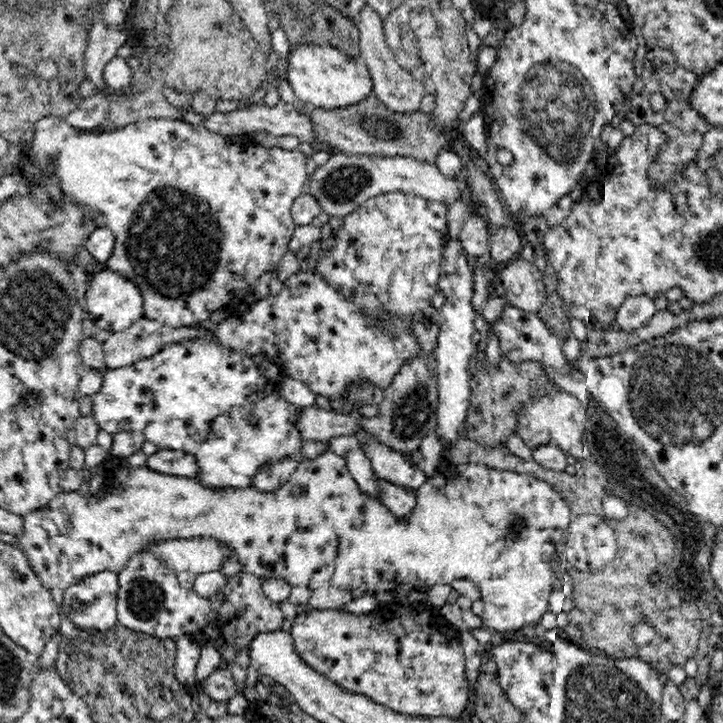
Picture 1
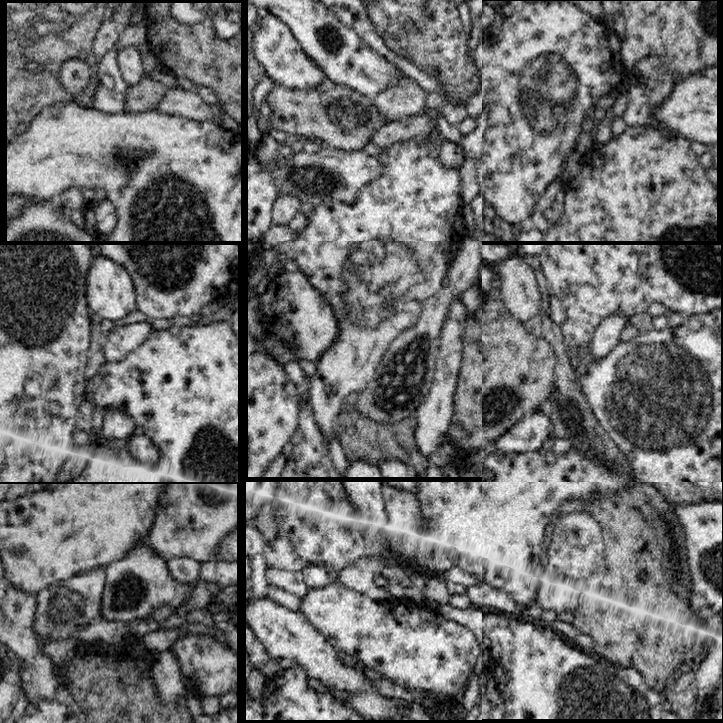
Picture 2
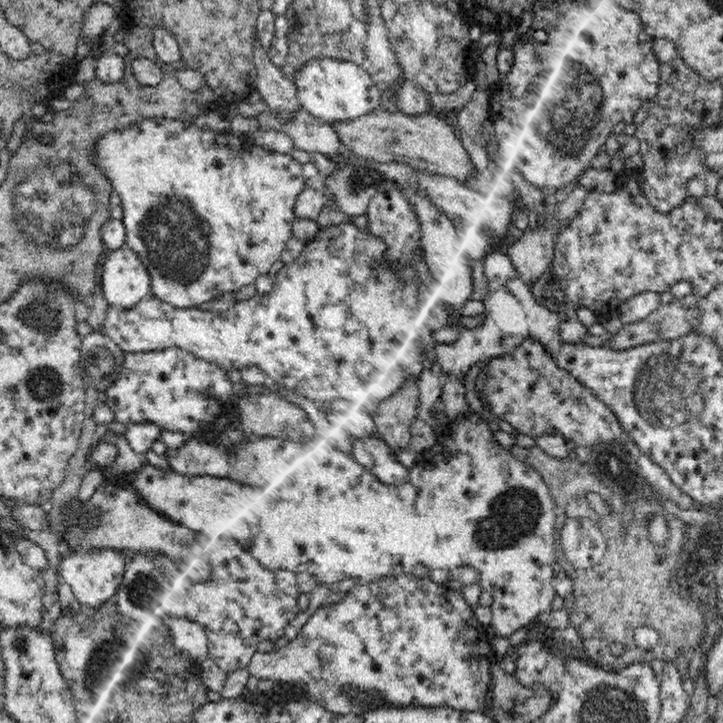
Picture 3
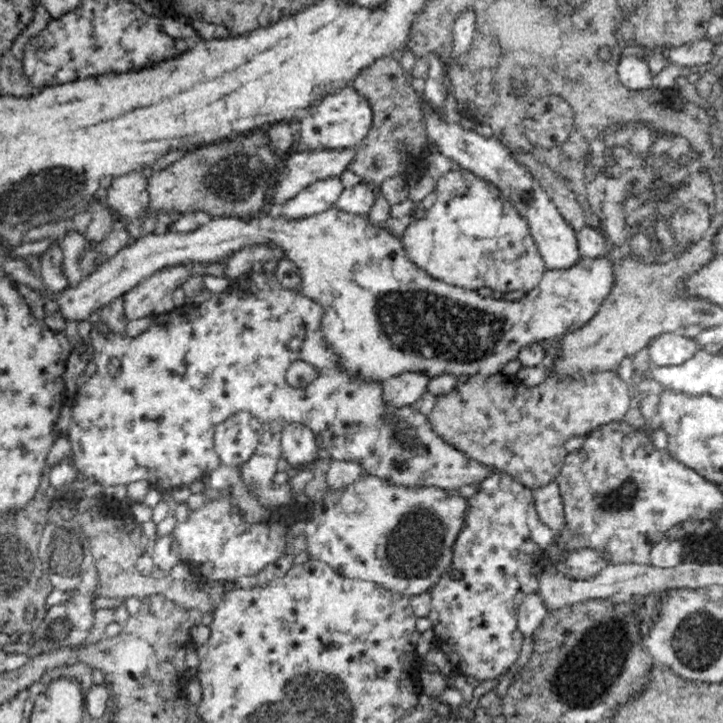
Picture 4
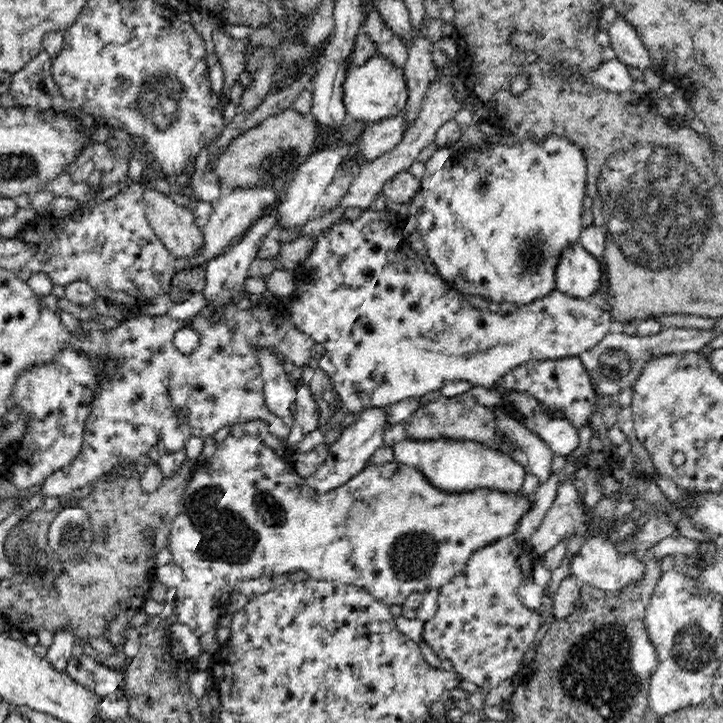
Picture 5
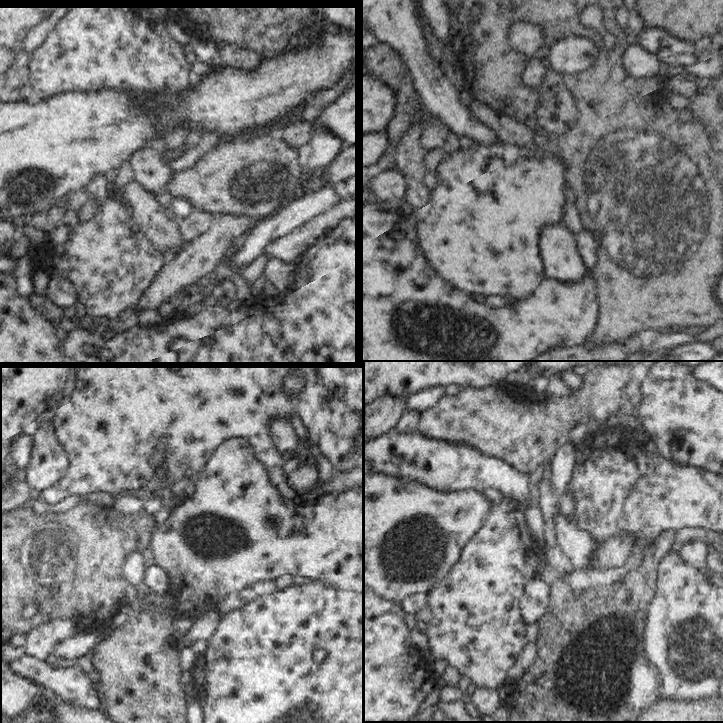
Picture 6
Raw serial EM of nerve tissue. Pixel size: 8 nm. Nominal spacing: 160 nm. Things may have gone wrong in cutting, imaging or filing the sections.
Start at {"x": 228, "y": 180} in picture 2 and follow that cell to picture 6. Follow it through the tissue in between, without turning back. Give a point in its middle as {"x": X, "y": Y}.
{"x": 491, "y": 243}

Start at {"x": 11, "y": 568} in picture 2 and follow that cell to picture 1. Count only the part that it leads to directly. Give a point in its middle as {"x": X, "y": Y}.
{"x": 504, "y": 529}

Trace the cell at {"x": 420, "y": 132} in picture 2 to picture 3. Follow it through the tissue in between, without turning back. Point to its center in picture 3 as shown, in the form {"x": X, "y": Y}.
{"x": 414, "y": 38}

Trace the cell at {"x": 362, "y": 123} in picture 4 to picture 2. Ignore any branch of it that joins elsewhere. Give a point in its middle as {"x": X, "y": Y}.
{"x": 278, "y": 51}

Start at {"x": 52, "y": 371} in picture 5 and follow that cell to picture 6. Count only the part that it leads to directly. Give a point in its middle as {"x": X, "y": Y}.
{"x": 48, "y": 463}

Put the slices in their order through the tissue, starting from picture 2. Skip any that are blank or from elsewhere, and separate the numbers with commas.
2, 1, 3, 5, 6, 4

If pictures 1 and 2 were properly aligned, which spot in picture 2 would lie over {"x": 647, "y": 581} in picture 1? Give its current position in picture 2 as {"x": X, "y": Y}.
{"x": 635, "y": 584}

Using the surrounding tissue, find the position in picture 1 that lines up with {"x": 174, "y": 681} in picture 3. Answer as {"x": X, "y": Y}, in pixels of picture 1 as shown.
{"x": 174, "y": 698}

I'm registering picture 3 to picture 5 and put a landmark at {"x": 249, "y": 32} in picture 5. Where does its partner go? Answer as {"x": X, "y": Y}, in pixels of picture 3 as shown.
{"x": 475, "y": 43}

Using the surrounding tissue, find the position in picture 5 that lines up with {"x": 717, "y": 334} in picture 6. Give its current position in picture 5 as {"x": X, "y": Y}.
{"x": 722, "y": 334}

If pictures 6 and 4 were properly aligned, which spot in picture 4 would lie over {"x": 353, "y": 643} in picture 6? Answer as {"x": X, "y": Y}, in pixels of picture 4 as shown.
{"x": 360, "y": 630}

